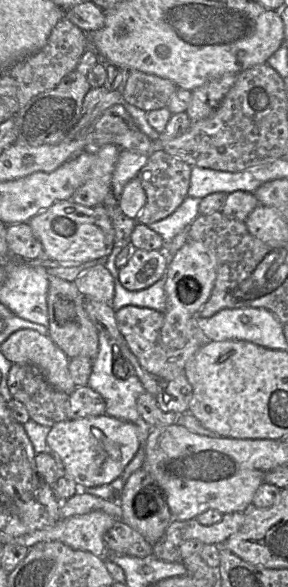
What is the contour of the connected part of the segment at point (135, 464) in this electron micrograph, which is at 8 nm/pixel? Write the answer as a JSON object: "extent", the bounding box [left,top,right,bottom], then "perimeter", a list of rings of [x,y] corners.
{"extent":[87,332,152,485],"perimeter":[[[98,332],[99,347],[96,358],[93,361],[92,372],[89,376],[87,386],[98,392],[104,399],[105,414],[117,419],[133,423],[137,427],[139,448],[133,459],[128,463],[119,478],[122,478],[123,485],[130,475],[143,467],[145,460],[145,447],[148,435],[152,427],[141,417],[137,409],[137,398],[145,392],[145,389],[136,375],[127,379],[117,378],[113,373],[113,363],[115,361],[115,342],[103,332]]]}

